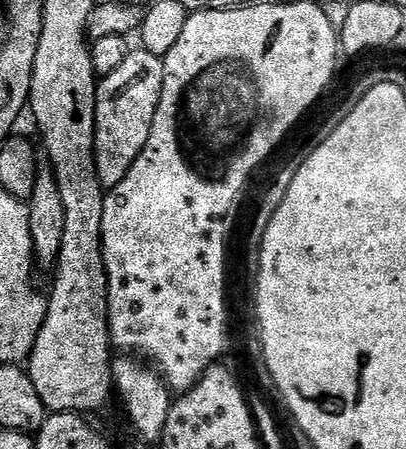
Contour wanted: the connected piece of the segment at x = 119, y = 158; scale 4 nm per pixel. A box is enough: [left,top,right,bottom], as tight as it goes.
[93,47,165,190]

